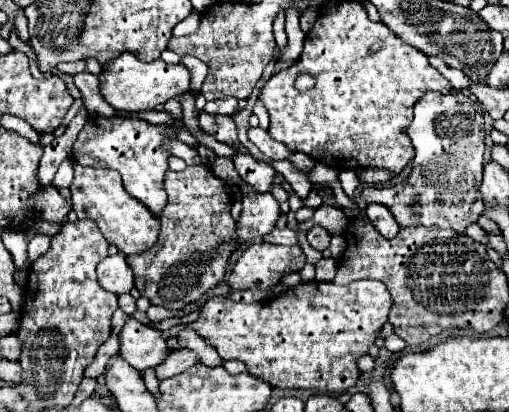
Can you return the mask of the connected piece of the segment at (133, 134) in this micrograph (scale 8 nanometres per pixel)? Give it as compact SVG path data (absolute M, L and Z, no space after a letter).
M98 117L88 119L82 127L72 157L82 167L108 167L116 169L122 175L124 189L144 203L154 215L158 215L166 205L166 191L164 191L164 173L168 171L168 157L170 151L164 149L164 143L176 139L174 125L150 125L140 119L128 117Z

